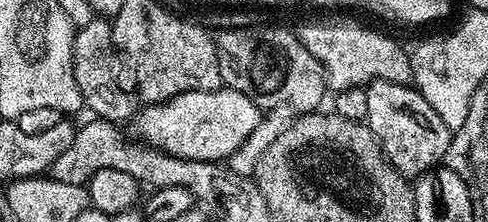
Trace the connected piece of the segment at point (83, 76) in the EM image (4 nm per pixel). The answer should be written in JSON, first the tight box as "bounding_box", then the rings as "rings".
{"bounding_box":[73,17,137,125],"rings":[[[93,17],[89,25],[78,28],[73,41],[73,77],[77,81],[77,89],[81,89],[83,106],[92,116],[105,119],[108,123],[123,125],[123,122],[134,120],[137,114],[136,100],[123,91],[119,79],[115,76],[115,55],[117,48],[113,41],[111,19]]]}

